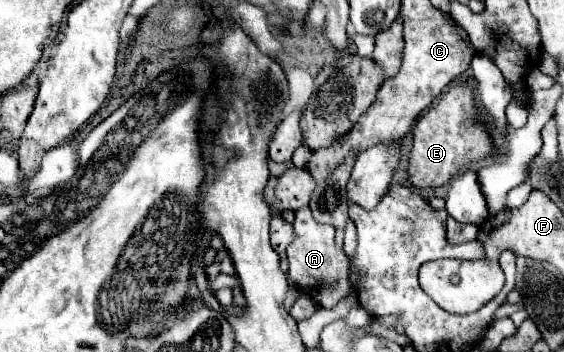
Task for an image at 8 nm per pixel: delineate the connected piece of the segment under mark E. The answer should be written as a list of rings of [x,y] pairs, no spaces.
[[[466,84],[450,86],[440,100],[418,118],[414,130],[414,144],[408,158],[408,180],[414,188],[438,188],[452,180],[470,164],[494,156],[498,150],[492,144],[484,122],[478,116],[472,88]]]

